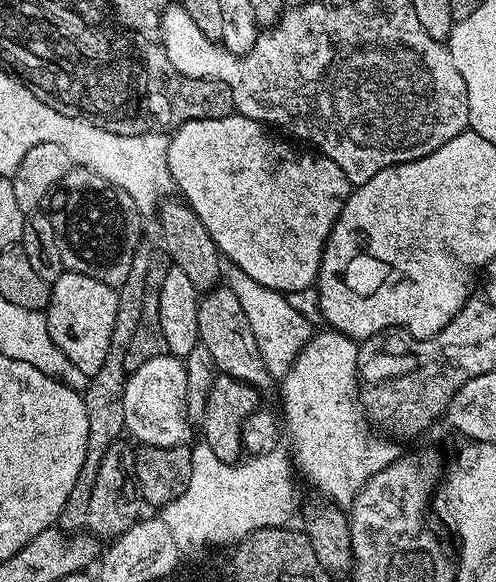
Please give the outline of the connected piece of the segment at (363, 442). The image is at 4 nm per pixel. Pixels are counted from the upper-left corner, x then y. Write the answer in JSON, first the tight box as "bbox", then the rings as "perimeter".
{"bbox":[281,328,401,508],"perimeter":[[[323,328],[323,331],[312,333],[309,341],[305,344],[305,348],[301,348],[301,352],[297,356],[297,360],[293,360],[293,364],[289,368],[289,372],[281,379],[283,386],[283,414],[281,410],[281,418],[285,423],[285,434],[291,437],[291,450],[295,453],[295,458],[299,461],[299,470],[320,490],[324,499],[330,500],[339,508],[350,507],[353,499],[361,492],[361,488],[367,481],[377,472],[381,472],[381,468],[385,468],[389,464],[393,464],[401,456],[401,449],[395,442],[390,442],[387,438],[382,438],[379,434],[374,434],[370,430],[368,419],[365,417],[365,411],[361,405],[361,375],[359,365],[357,364],[357,356],[359,355],[359,342],[356,339],[345,336],[337,330]]]}

